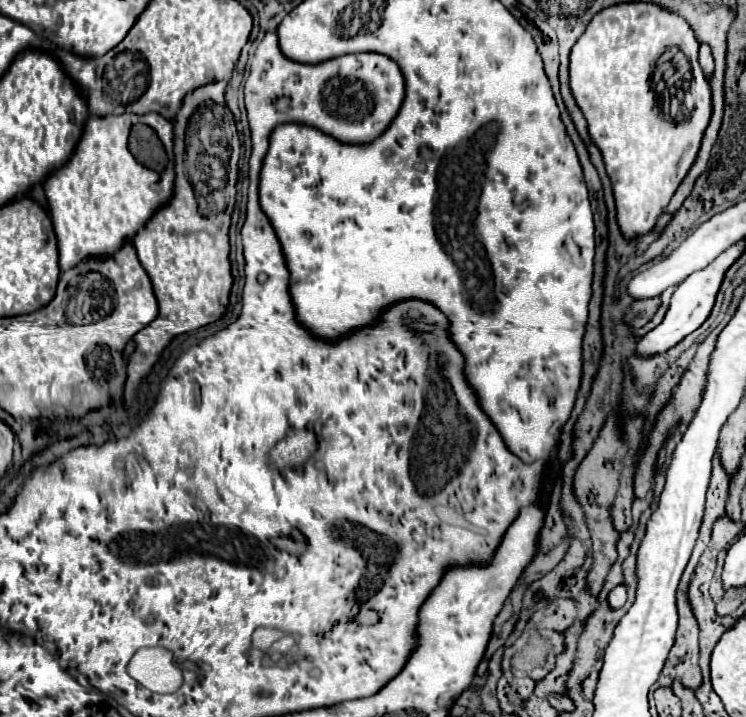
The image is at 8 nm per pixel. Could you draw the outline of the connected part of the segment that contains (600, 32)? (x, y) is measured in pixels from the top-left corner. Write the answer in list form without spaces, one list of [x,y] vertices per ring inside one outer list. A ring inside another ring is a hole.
[[[626,2],[626,4],[614,4],[614,6],[604,8],[590,20],[584,34],[576,40],[576,44],[572,48],[570,88],[588,122],[590,138],[602,152],[606,172],[608,172],[608,178],[614,188],[618,226],[626,238],[634,238],[634,236],[640,236],[640,234],[646,234],[652,230],[656,218],[668,206],[670,198],[674,196],[676,188],[688,174],[688,170],[694,164],[696,154],[700,150],[700,140],[702,140],[702,134],[710,120],[712,100],[710,100],[708,80],[704,78],[700,64],[698,64],[698,48],[700,48],[700,44],[694,36],[692,26],[680,14],[674,14],[652,2]],[[674,46],[680,48],[682,52],[686,52],[686,58],[688,58],[690,70],[692,70],[688,94],[690,94],[694,106],[684,124],[674,122],[672,118],[668,118],[662,112],[658,96],[654,92],[654,84],[652,84],[652,72],[656,68],[658,58]]]

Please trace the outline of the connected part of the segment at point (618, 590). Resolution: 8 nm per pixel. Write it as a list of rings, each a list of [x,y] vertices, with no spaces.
[[[624,582],[618,584],[618,586],[608,594],[608,602],[610,602],[612,608],[620,608],[620,606],[626,602],[626,598],[628,598],[628,592],[626,592],[626,584],[624,584]]]

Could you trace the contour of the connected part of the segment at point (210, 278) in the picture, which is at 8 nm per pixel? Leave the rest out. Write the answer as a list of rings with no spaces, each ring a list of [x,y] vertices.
[[[188,110],[180,112],[174,118],[174,154],[176,154],[174,194],[162,206],[162,210],[154,212],[154,216],[138,230],[136,238],[132,240],[136,254],[152,280],[160,312],[156,320],[152,320],[146,328],[136,332],[132,338],[136,342],[136,350],[132,352],[126,368],[128,374],[124,386],[126,402],[132,402],[140,386],[140,380],[150,372],[160,352],[174,336],[216,322],[224,314],[228,304],[228,294],[232,288],[232,274],[230,274],[230,260],[228,260],[228,252],[230,252],[228,228],[230,228],[230,216],[234,208],[234,194],[232,194],[232,186],[224,188],[224,202],[218,202],[218,208],[216,210],[210,208],[208,214],[200,212],[200,206],[196,202],[194,190],[186,178],[186,168],[184,168],[186,132],[188,132],[190,118],[192,116]]]

